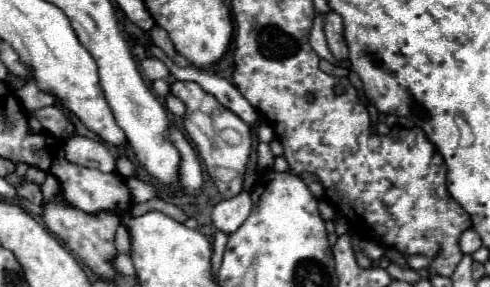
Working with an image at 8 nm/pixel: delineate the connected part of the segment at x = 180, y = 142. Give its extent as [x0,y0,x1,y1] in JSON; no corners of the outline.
[170,126,202,192]

